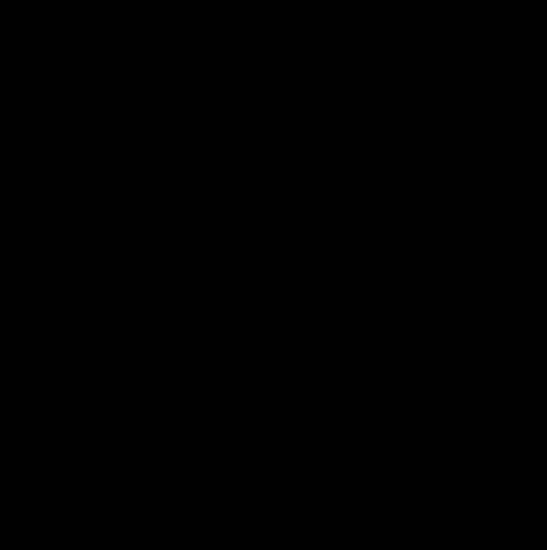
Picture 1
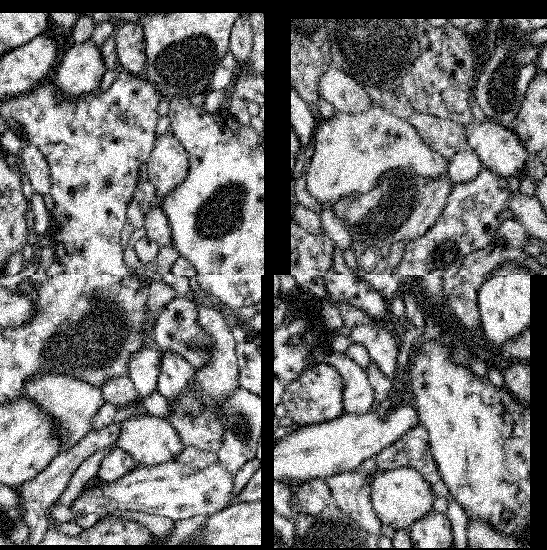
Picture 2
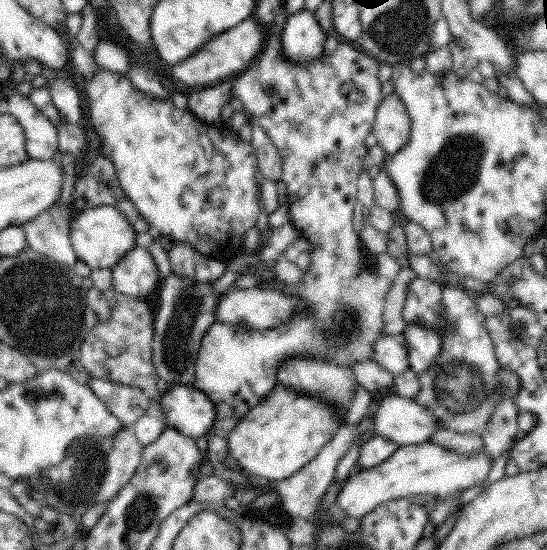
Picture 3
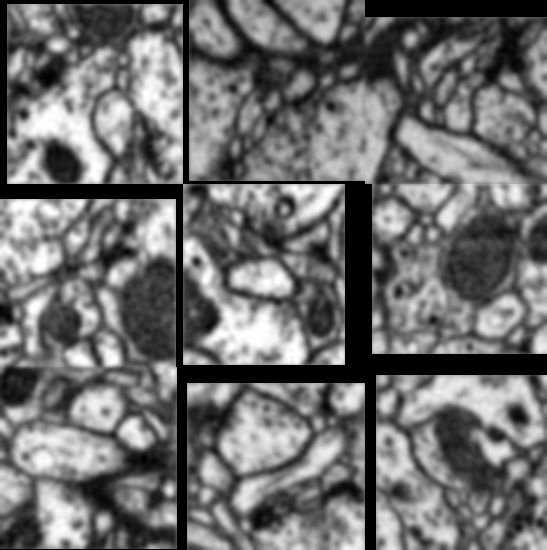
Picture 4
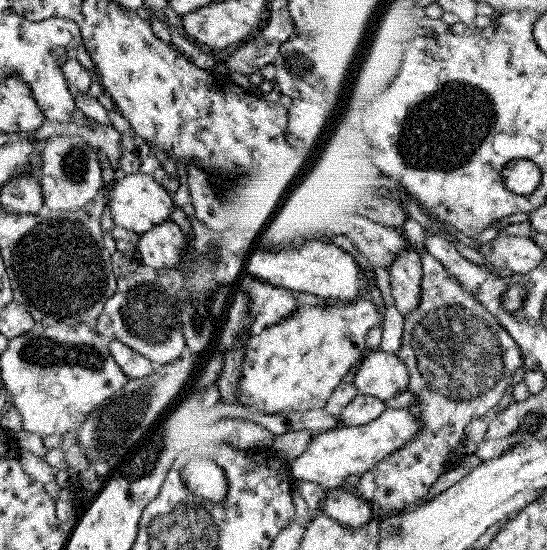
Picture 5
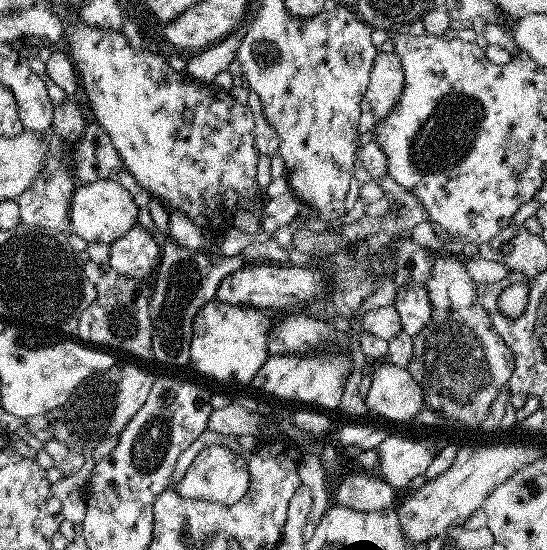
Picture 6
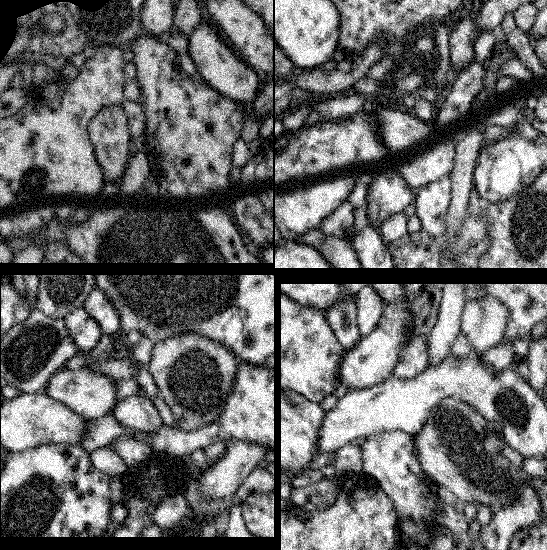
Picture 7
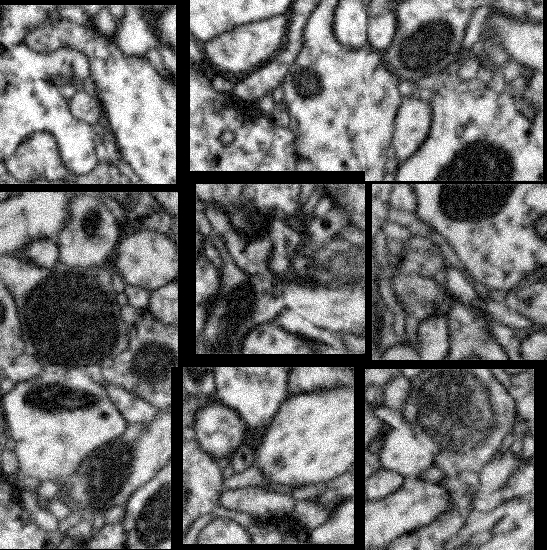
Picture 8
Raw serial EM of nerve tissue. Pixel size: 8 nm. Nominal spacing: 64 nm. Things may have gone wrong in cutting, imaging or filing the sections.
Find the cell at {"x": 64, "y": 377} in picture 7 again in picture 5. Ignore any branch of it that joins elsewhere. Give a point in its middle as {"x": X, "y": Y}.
{"x": 381, "y": 375}

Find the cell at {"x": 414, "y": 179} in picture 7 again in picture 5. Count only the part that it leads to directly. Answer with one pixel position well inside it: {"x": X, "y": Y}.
{"x": 138, "y": 202}

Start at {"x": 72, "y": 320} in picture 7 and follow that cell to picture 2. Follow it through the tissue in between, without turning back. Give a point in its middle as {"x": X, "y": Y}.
{"x": 176, "y": 373}

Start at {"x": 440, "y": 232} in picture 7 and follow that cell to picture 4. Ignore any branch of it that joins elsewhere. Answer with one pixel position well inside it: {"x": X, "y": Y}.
{"x": 465, "y": 194}

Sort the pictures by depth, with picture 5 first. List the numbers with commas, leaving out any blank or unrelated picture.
5, 8, 6, 3, 2, 4, 7

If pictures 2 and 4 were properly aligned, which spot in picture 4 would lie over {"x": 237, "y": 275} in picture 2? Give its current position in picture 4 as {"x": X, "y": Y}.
{"x": 24, "y": 252}

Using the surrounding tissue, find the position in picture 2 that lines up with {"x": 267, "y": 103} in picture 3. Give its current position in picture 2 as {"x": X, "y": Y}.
{"x": 44, "y": 123}

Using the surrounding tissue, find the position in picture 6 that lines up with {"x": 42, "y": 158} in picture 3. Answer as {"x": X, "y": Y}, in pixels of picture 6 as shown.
{"x": 37, "y": 128}

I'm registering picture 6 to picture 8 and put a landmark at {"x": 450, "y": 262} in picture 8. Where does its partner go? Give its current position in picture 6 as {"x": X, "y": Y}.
{"x": 421, "y": 220}

